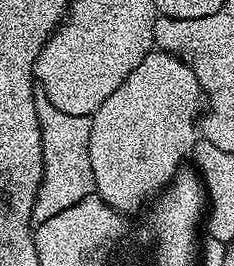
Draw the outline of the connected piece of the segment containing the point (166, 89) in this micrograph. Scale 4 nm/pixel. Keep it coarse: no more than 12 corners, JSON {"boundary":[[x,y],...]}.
{"boundary":[[149,51],[92,115],[106,200],[134,207],[192,143],[195,70]]}

